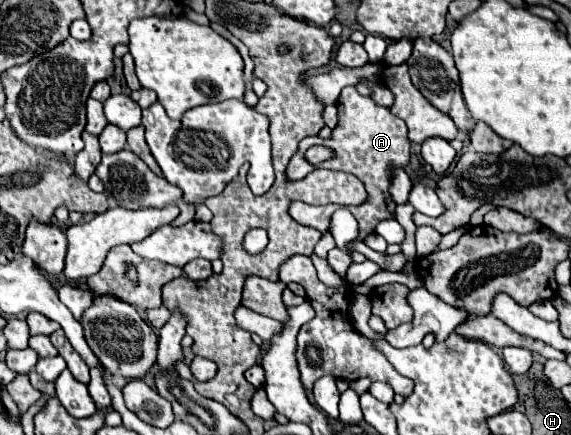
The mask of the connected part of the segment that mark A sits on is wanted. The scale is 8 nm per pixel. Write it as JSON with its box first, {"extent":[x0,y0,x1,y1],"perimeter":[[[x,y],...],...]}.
{"extent":[288,86,410,240],"perimeter":[[[348,86],[342,90],[340,98],[338,98],[338,124],[332,130],[330,138],[320,138],[320,136],[312,136],[312,138],[304,138],[298,146],[298,152],[292,156],[290,164],[288,164],[288,178],[290,180],[302,180],[308,176],[308,172],[316,170],[318,166],[310,164],[306,160],[306,150],[314,144],[324,144],[328,148],[334,148],[336,158],[324,162],[324,168],[332,168],[332,170],[344,170],[344,172],[352,172],[356,178],[360,178],[368,190],[368,200],[360,206],[350,206],[352,216],[358,220],[358,240],[366,240],[368,236],[376,234],[376,226],[382,220],[394,218],[394,210],[396,210],[396,202],[390,196],[390,184],[392,184],[392,174],[398,168],[406,168],[410,162],[410,140],[408,140],[408,132],[406,132],[406,124],[404,120],[390,116],[388,108],[380,108],[372,102],[372,98],[368,96],[360,96],[354,86]]]}

